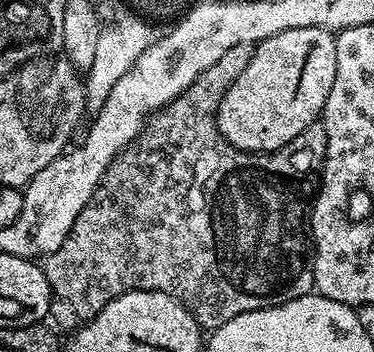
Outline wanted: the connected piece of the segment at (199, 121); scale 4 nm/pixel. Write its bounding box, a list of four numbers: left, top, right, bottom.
[43,44,327,333]

